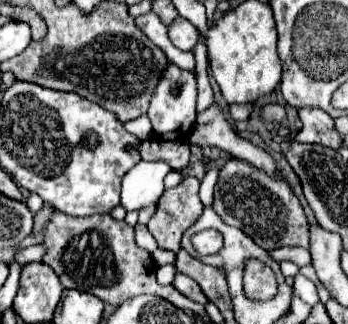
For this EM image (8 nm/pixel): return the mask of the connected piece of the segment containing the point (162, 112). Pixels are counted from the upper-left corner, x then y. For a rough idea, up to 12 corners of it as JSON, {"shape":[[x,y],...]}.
{"shape":[[170,63],[150,99],[160,139],[184,141],[196,117],[196,75]]}

